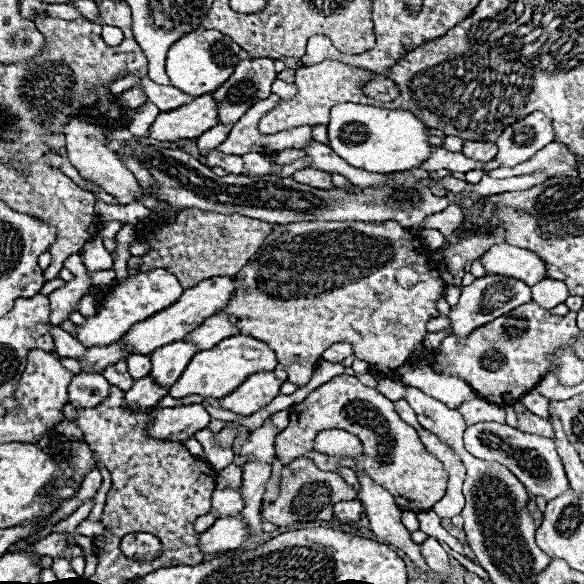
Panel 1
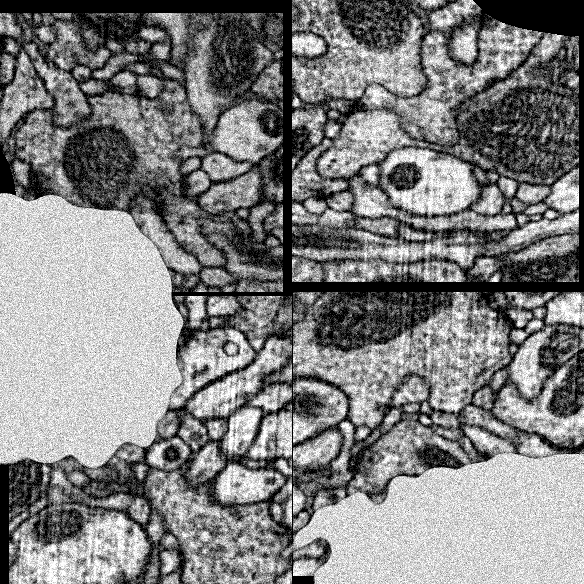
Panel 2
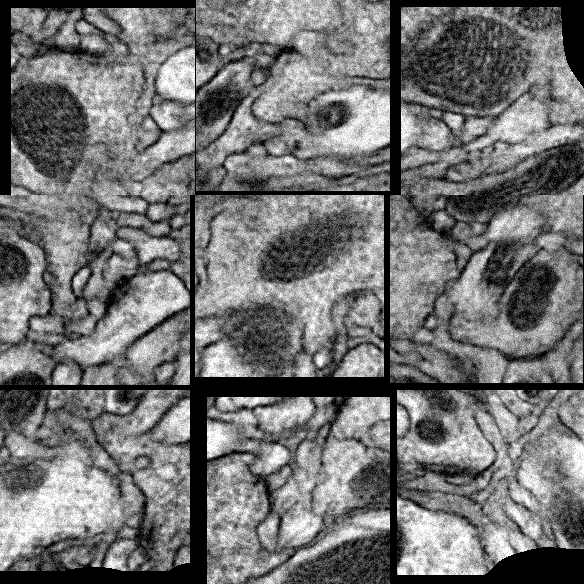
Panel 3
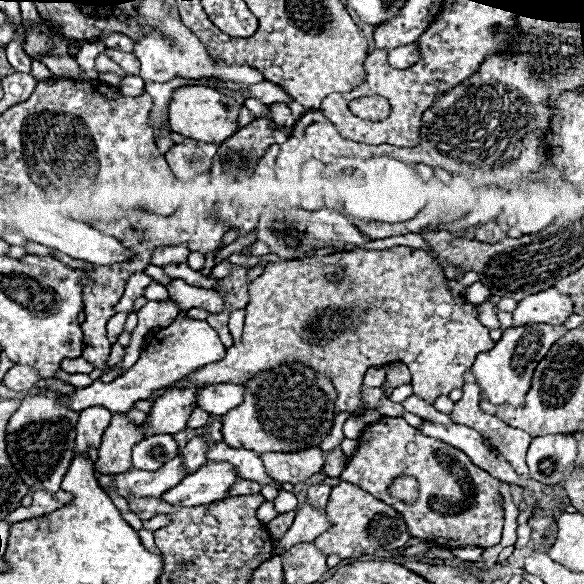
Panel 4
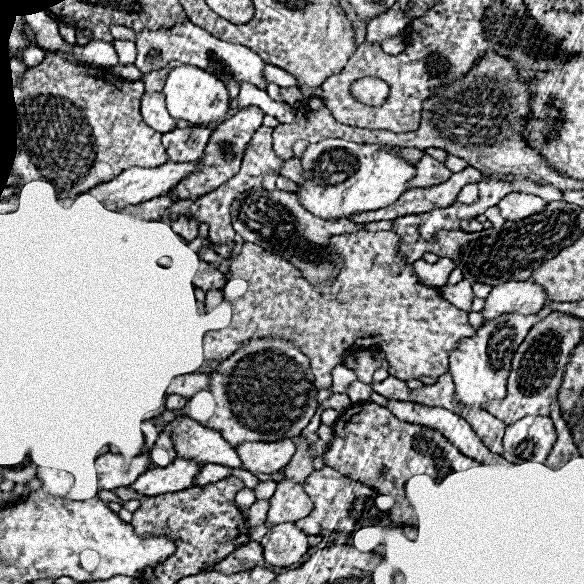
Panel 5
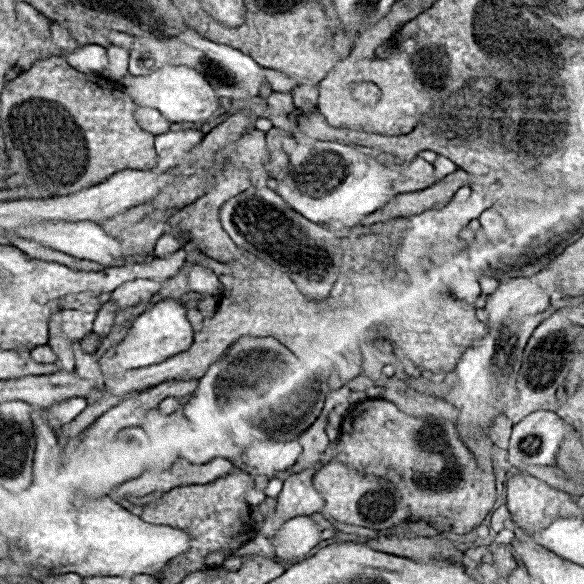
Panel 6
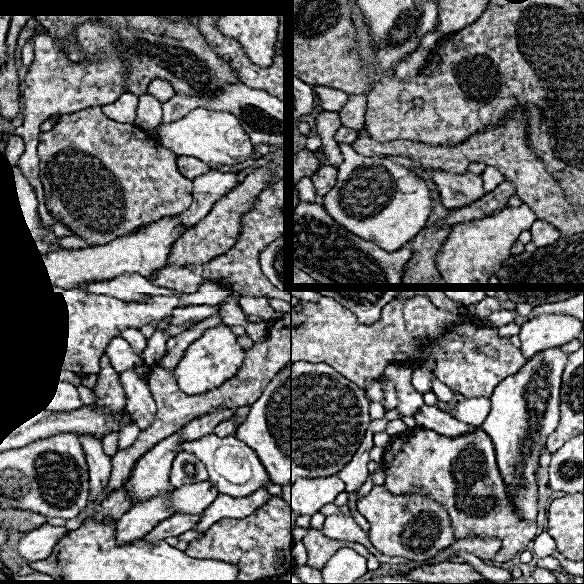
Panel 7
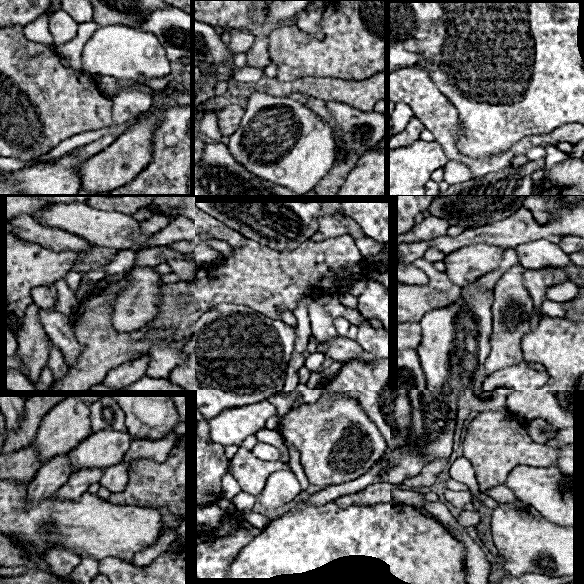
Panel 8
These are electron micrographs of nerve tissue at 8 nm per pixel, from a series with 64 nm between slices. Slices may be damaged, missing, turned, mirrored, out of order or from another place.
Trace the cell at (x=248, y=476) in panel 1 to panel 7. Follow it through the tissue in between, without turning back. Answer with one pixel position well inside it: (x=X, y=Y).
(x=356, y=473)

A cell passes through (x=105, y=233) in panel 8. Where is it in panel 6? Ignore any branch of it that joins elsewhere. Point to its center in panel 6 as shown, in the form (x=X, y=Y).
(x=86, y=241)

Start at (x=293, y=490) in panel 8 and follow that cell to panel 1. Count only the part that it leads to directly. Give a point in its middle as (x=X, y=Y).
(x=227, y=534)

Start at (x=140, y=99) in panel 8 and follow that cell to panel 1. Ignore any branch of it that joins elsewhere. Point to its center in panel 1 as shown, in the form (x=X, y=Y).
(x=165, y=98)

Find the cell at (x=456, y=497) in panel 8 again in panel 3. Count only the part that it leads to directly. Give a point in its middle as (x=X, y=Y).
(x=528, y=522)

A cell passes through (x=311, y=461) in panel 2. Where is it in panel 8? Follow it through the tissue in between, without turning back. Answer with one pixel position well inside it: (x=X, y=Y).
(x=231, y=428)

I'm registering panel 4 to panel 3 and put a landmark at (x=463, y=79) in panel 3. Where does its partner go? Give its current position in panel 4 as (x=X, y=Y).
(x=476, y=141)

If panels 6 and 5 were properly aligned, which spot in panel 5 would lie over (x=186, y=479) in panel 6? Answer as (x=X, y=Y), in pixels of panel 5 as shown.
(x=179, y=483)

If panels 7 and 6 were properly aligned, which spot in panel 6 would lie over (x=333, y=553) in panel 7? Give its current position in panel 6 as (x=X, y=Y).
(x=289, y=520)

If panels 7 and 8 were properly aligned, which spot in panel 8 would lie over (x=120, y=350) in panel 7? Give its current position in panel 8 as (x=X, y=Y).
(x=49, y=294)

